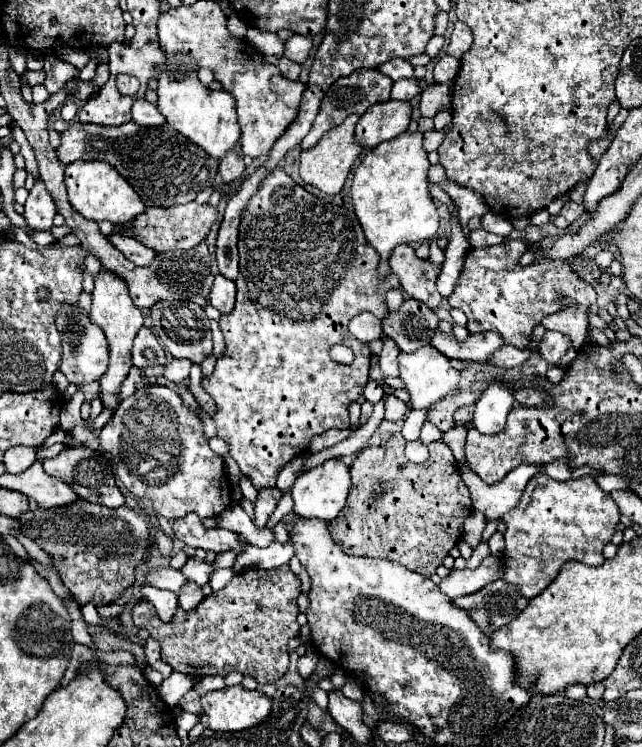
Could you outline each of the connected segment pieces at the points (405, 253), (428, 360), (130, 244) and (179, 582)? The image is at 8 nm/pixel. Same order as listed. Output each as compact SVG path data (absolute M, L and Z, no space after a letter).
M402 244L390 256L390 268L400 278L402 290L410 298L424 302L432 310L438 308L442 300L442 296L436 290L440 266L436 266L430 258L428 260L418 258L408 244Z
M422 346L416 352L400 354L400 380L404 382L404 390L410 396L410 408L420 410L420 408L432 406L434 402L438 402L444 396L448 396L450 392L454 392L458 388L460 372L454 370L450 366L450 360L442 354L438 354L438 350L434 350L430 346Z
M112 234L112 236L108 236L108 242L114 244L114 248L118 248L136 266L146 266L156 256L154 250L146 248L142 242L134 240L134 238L126 238L126 236L120 236L120 234Z
M160 568L158 572L152 572L148 574L148 584L154 586L154 588L166 588L170 592L180 592L180 588L186 584L186 576L180 572L180 570L174 570L174 568Z

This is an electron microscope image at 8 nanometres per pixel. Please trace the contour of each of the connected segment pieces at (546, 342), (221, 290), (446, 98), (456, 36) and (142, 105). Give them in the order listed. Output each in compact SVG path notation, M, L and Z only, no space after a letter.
M546 332L538 346L538 352L546 362L558 364L558 360L568 352L570 346L572 346L570 336L562 334L562 332Z
M218 274L216 280L214 280L214 286L210 290L208 302L214 308L218 308L222 314L226 314L226 312L230 312L234 308L234 300L236 300L236 286L234 286L234 282Z
M432 84L422 92L420 112L426 118L434 118L440 110L450 110L452 106L452 84Z
M456 22L454 32L450 36L450 42L448 42L448 48L446 48L446 54L450 54L450 56L460 60L462 54L466 54L466 50L470 50L472 40L474 40L472 30L464 22Z
M138 100L132 106L132 120L138 126L162 126L166 124L164 116L158 112L158 108L154 104L150 104L148 100Z

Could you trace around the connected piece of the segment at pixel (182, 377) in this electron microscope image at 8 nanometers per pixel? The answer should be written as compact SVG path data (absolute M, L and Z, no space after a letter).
M174 358L174 360L170 360L170 362L164 366L162 376L164 376L166 380L174 382L174 384L182 384L182 382L186 382L188 376L190 376L190 366L192 366L190 360L176 360L176 358Z

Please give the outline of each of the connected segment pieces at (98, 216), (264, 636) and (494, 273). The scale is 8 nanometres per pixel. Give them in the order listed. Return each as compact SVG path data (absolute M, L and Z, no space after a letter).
M74 162L66 166L64 182L68 190L68 202L86 220L110 220L112 224L128 224L138 214L142 214L142 210L146 210L144 202L138 198L132 186L106 162Z
M288 566L252 570L236 574L222 590L204 598L194 612L178 608L170 624L158 618L156 608L148 600L140 600L134 606L132 618L138 628L148 630L160 642L162 660L176 672L198 678L208 674L228 676L236 670L252 676L258 684L272 684L286 674L286 644L300 632L296 622L300 592L300 580Z
M508 238L500 246L470 248L466 252L464 268L452 296L448 298L448 304L452 308L460 308L466 314L466 328L470 334L494 330L502 336L504 344L526 350L534 326L538 326L544 316L560 310L560 294L564 298L574 298L574 302L584 308L596 304L594 288L574 272L570 260L550 260L544 258L544 254L538 254L538 262L532 262L530 266L518 266L522 250L530 250L530 246L532 242L526 238Z

